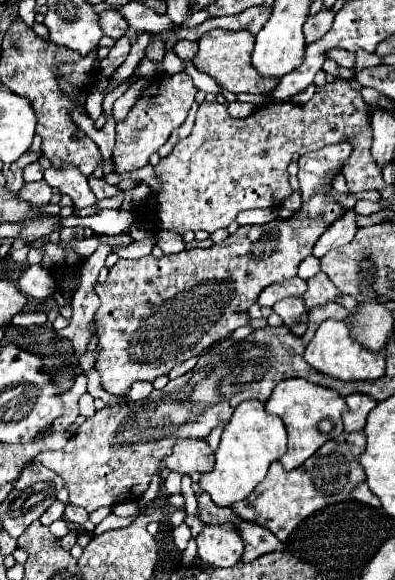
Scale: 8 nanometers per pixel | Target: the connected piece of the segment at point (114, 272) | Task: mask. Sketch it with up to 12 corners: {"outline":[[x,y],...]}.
{"outline":[[350,143],[300,157],[302,213],[210,249],[118,259],[96,285],[102,387],[246,325],[346,213]]}

